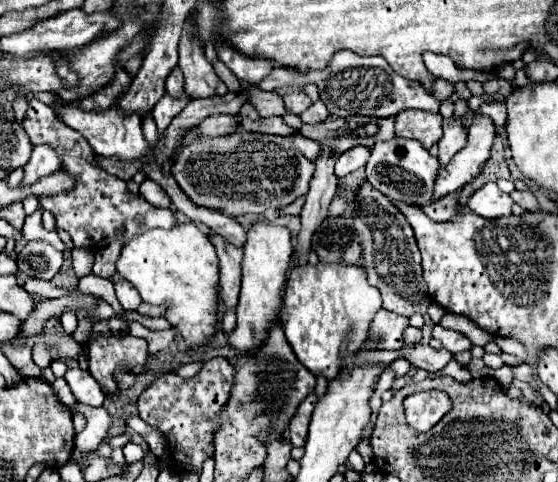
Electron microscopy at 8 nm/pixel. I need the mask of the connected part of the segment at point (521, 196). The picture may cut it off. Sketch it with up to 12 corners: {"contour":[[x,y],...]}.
{"contour":[[514,190],[510,198],[524,210],[540,208],[530,190]]}

